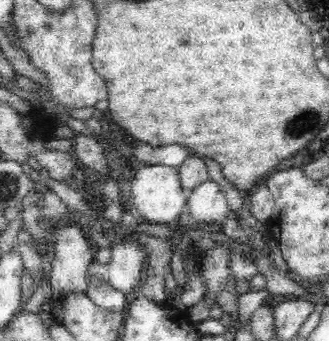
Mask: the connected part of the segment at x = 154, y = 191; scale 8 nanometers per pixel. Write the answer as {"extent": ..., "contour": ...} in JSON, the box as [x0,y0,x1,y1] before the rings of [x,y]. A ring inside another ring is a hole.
{"extent":[132,165,187,224],"contour":[[[163,165],[138,166],[138,172],[132,180],[132,195],[137,214],[144,214],[144,218],[151,224],[168,224],[179,222],[180,215],[187,207],[186,194],[181,186],[179,171],[176,167]]]}

